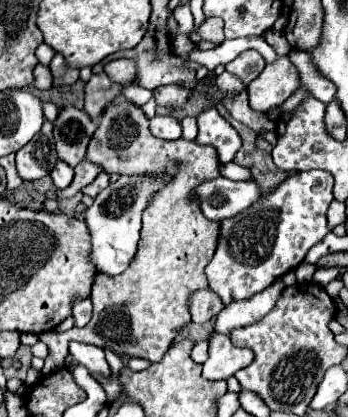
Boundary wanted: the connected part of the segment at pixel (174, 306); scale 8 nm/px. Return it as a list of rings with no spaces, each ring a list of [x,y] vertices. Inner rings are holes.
[[[123,100],[119,104],[111,104],[105,108],[101,116],[101,124],[95,130],[89,148],[87,148],[87,158],[101,166],[107,174],[135,174],[135,176],[169,176],[165,186],[157,190],[149,202],[149,208],[143,212],[143,228],[141,228],[141,240],[137,248],[137,258],[129,264],[129,270],[125,270],[121,276],[97,276],[91,288],[91,298],[93,298],[93,318],[85,328],[71,328],[67,332],[45,332],[39,338],[49,346],[49,356],[45,358],[43,366],[43,376],[51,374],[53,370],[59,370],[65,364],[65,356],[69,350],[71,340],[95,344],[103,350],[111,350],[119,356],[137,356],[145,358],[151,362],[161,362],[165,352],[169,350],[173,338],[191,322],[189,314],[189,298],[197,290],[209,288],[207,278],[203,268],[211,262],[219,234],[221,234],[221,224],[211,222],[201,214],[201,204],[193,196],[193,190],[213,178],[219,178],[221,172],[221,162],[217,156],[217,150],[213,146],[201,146],[197,142],[189,142],[185,138],[167,142],[159,140],[149,132],[149,120],[143,114],[139,106],[135,106],[129,100]]]

